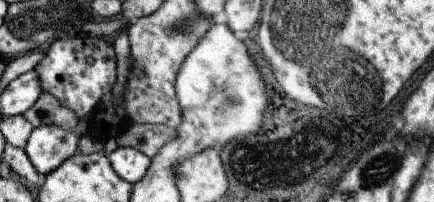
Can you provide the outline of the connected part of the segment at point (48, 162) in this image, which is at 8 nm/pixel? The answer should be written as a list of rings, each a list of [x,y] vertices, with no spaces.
[[[38,125],[30,131],[24,155],[38,174],[46,176],[77,150],[78,135],[75,131],[64,131],[56,125]]]

